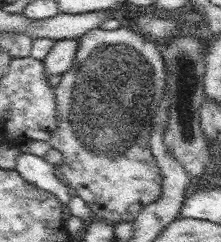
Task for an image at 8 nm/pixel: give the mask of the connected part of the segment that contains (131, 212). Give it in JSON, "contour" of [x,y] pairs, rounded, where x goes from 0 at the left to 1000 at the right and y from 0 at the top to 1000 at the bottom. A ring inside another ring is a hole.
{"contour":[[[434,112],[380,145],[348,157],[353,211],[335,236],[335,260],[299,293],[285,298],[271,343],[249,355],[253,380],[253,471],[262,492],[262,529],[235,554],[226,579],[231,603],[281,628],[285,669],[258,686],[258,715],[276,740],[317,769],[326,798],[362,810],[380,826],[380,847],[398,872],[421,872],[425,893],[462,897],[466,909],[507,913],[516,921],[602,913],[633,868],[656,851],[679,851],[692,835],[715,826],[724,798],[733,798],[733,711],[715,694],[715,674],[701,669],[679,624],[674,579],[688,545],[692,488],[724,438],[724,421],[742,401],[751,372],[751,273],[733,231],[733,198],[683,165],[652,157],[643,140],[606,128],[597,116],[548,116],[520,124],[466,124]]]}

